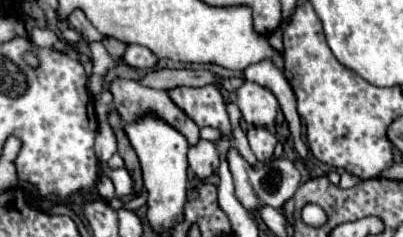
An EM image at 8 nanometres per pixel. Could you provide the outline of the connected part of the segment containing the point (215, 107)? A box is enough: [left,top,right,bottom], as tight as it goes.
[168,85,232,135]

